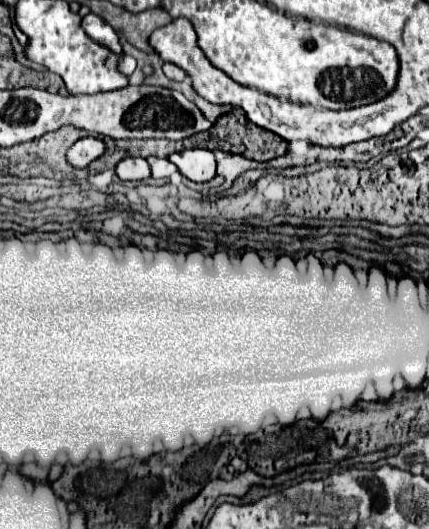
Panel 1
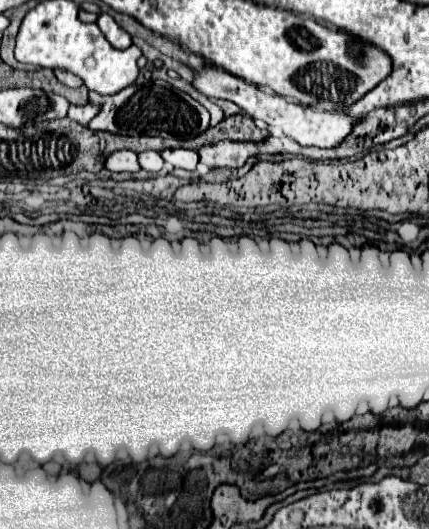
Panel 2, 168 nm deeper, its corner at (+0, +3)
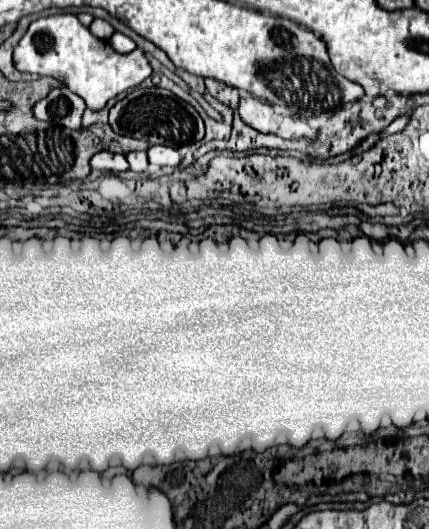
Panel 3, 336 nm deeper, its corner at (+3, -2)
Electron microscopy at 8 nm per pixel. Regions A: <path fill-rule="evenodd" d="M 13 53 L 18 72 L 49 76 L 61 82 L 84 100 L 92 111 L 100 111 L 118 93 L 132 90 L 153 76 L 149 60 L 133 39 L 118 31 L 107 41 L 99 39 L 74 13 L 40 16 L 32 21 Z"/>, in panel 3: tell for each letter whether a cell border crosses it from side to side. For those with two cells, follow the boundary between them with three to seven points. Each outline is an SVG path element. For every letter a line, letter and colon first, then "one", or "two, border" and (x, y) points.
A: two, border (107, 40), (120, 53), (130, 52), (137, 48)

